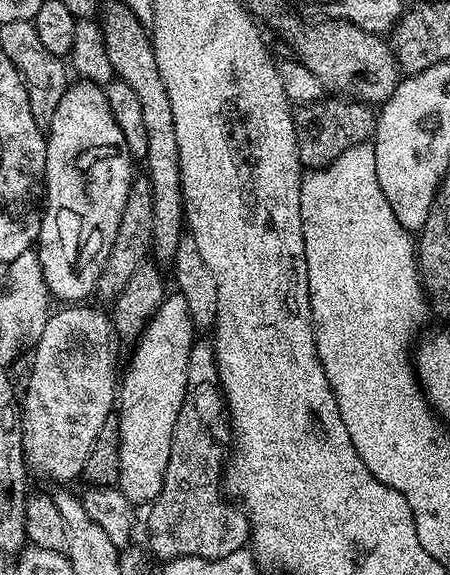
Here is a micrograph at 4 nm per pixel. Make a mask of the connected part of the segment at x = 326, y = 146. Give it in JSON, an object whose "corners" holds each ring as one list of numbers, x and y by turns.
{"corners":[[328,98,323,102,305,103,297,107,294,119,301,165,308,170,325,168,334,162,334,158,350,150,350,146,369,143,376,134,376,118,377,113,369,105,349,102,344,98]]}

